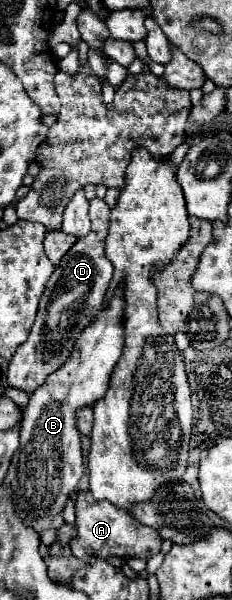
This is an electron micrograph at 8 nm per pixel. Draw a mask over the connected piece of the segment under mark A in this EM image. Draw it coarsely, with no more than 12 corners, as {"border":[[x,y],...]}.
{"border":[[77,491],[71,551],[149,559],[161,535],[129,511]]}

